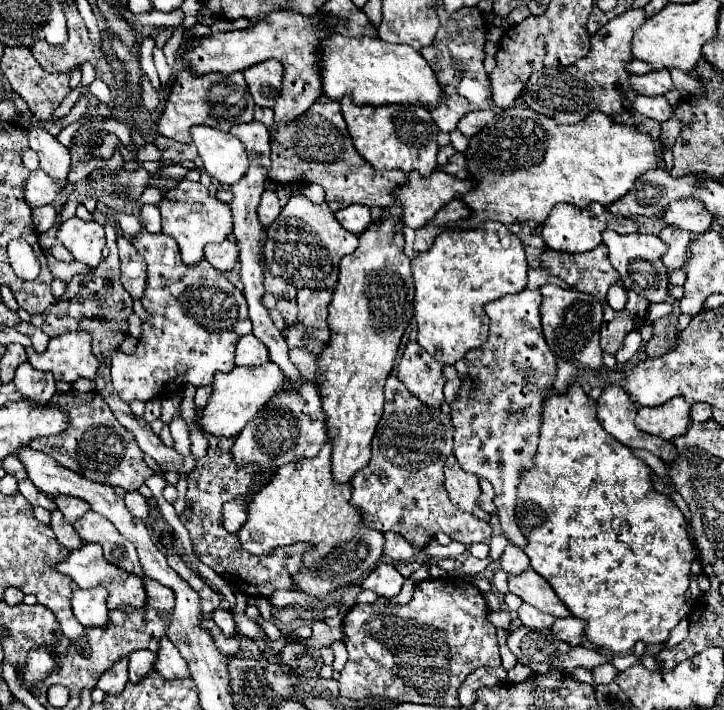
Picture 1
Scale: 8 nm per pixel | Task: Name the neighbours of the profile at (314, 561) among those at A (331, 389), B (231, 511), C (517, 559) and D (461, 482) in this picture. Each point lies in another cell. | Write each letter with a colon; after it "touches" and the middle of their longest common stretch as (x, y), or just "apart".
A: touches (331, 465)
B: touches (246, 518)
C: apart
D: apart

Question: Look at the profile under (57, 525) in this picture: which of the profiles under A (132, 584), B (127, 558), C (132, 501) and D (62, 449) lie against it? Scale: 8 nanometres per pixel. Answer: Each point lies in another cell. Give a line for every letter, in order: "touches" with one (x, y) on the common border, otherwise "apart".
A: touches (77, 548)
B: touches (78, 534)
C: apart
D: apart

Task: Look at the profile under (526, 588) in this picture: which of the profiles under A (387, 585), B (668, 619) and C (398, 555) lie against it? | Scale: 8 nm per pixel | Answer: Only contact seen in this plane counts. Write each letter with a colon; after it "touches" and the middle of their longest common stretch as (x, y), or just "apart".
A: apart
B: touches (552, 588)
C: apart

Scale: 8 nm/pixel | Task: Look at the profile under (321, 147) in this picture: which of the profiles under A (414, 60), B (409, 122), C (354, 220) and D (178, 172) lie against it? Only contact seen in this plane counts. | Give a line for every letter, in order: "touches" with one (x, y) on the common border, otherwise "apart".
A: touches (330, 98)
B: touches (359, 152)
C: touches (353, 204)
D: apart

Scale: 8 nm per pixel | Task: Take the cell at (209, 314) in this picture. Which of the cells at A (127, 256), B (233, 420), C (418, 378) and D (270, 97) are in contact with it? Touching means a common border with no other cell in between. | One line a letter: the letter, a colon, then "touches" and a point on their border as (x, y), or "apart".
A: touches (144, 262)
B: touches (221, 371)
C: apart
D: apart

